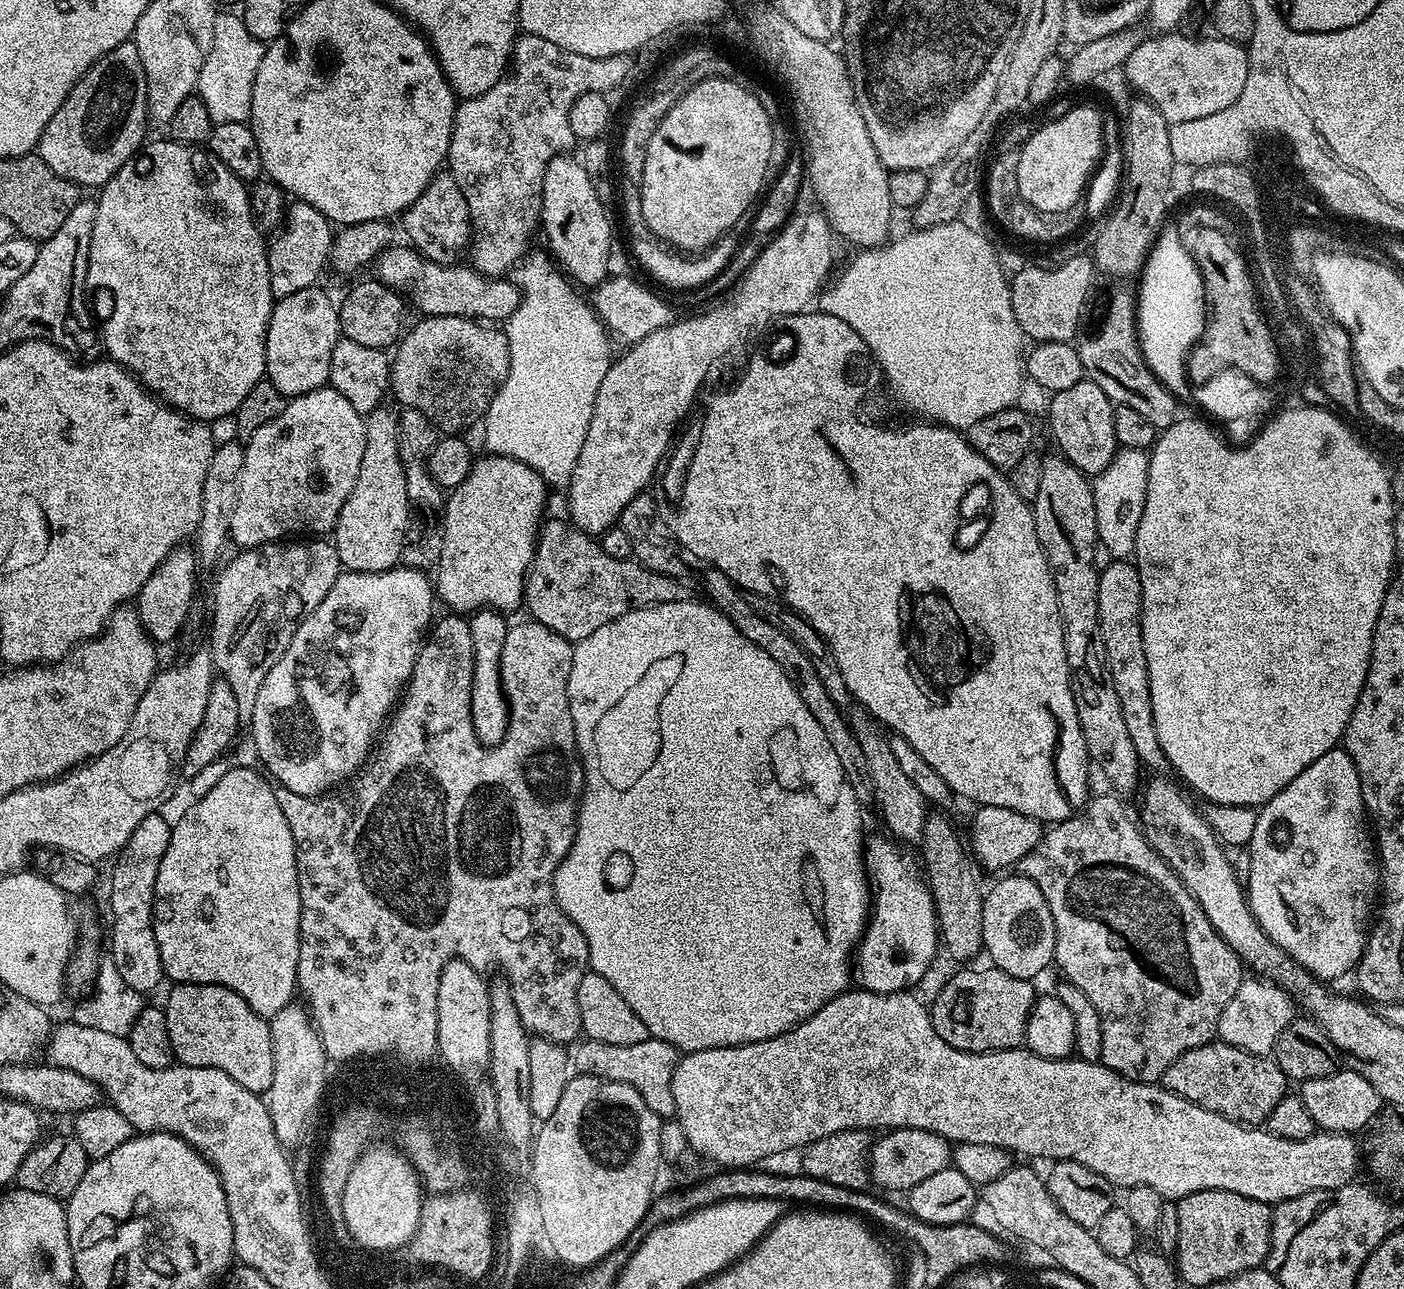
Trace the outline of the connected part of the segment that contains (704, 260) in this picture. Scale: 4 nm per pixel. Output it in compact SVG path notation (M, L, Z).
M625 181L622 188L622 204L624 218L628 228L630 246L637 262L643 270L658 283L672 290L692 290L712 281L735 256L742 236L751 229L751 215L743 215L735 225L716 240L715 244L707 249L705 254L688 257L679 251L670 249L663 241L657 239L646 226L642 217L641 196L639 187L633 181Z

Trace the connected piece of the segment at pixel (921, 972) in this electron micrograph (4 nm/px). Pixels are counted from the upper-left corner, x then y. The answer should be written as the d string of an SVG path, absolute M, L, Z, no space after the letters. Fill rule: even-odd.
M883 834L884 836L867 837L864 846L864 871L868 877L870 885L870 915L868 923L864 926L864 935L860 937L854 949L854 980L856 980L861 989L866 992L906 992L915 989L915 984L923 978L928 972L928 967L932 964L932 959L935 958L936 952L938 956L938 945L940 944L940 930L936 923L936 906L932 901L932 891L928 888L927 879L922 871L922 864L915 855L911 856L908 852L903 852L901 845L897 843L891 835Z

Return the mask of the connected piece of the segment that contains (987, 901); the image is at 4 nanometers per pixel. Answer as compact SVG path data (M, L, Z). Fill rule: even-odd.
M1004 874L992 889L984 892L982 906L982 938L984 952L991 963L1014 978L1035 981L1036 975L1056 958L1056 931L1050 906L1028 876Z

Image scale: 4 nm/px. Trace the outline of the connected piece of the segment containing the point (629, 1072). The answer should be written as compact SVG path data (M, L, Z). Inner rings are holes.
M584 1038L575 1045L575 1048L574 1068L577 1073L601 1076L614 1082L626 1082L626 1086L634 1086L634 1090L642 1094L646 1106L650 1106L650 1110L654 1110L654 1114L658 1114L661 1121L675 1117L672 1079L676 1069L678 1049L673 1044L650 1038L646 1042L634 1042L634 1046L613 1046L611 1042L598 1042Z

